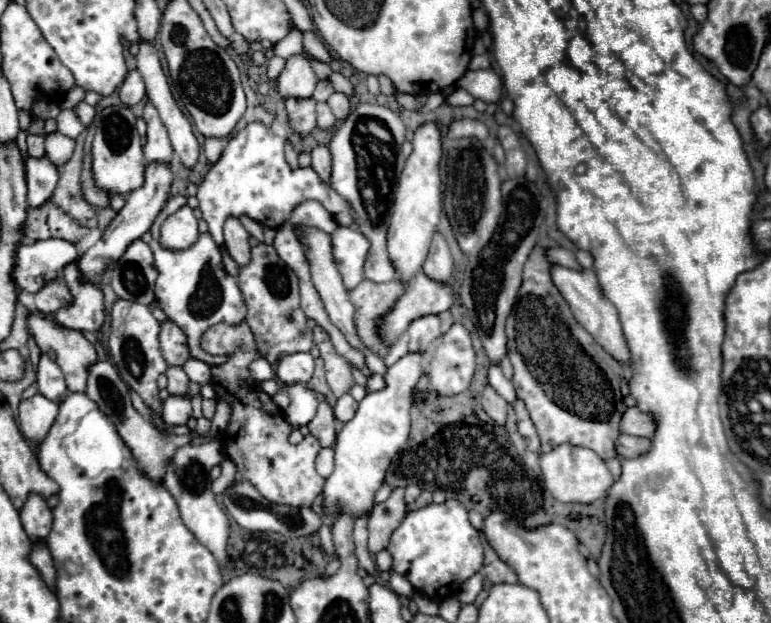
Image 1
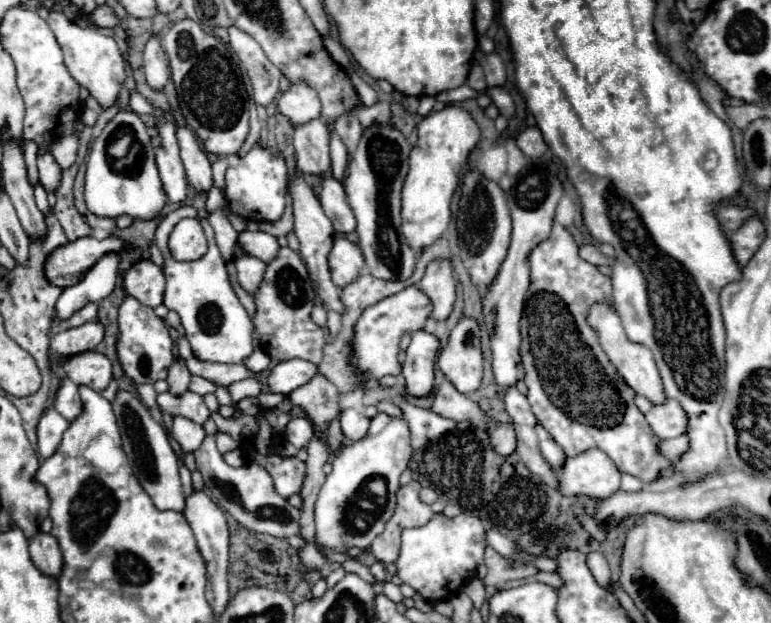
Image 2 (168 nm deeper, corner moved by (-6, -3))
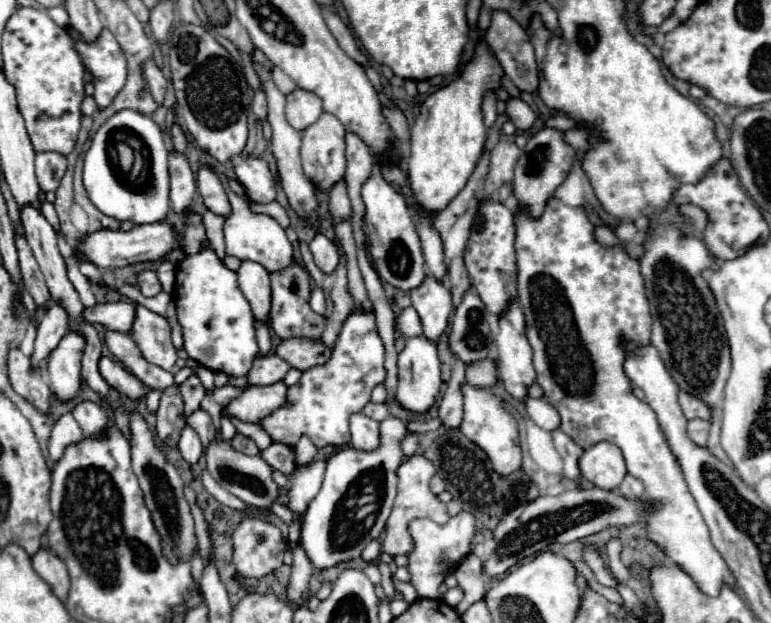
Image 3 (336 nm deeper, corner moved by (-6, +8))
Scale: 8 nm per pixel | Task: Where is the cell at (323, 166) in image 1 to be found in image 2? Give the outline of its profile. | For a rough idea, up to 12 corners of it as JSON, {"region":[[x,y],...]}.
{"region":[[331,175],[323,179],[323,211],[337,233],[355,231],[345,189]]}

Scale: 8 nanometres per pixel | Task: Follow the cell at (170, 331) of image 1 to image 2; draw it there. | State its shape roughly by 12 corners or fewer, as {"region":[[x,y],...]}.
{"region":[[177,359],[167,375],[169,393],[183,395],[191,373]]}

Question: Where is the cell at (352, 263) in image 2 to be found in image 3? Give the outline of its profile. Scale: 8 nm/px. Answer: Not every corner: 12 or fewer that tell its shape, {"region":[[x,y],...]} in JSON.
{"region":[[317,234],[309,244],[325,274],[337,268],[341,250],[335,240]]}

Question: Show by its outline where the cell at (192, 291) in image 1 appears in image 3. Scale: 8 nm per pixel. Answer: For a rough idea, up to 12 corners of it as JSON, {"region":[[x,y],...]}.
{"region":[[187,210],[173,300],[189,358],[229,376],[259,352],[253,314]]}

